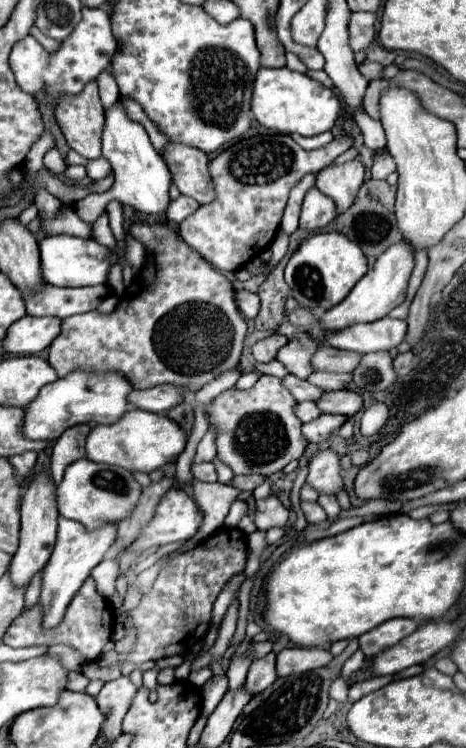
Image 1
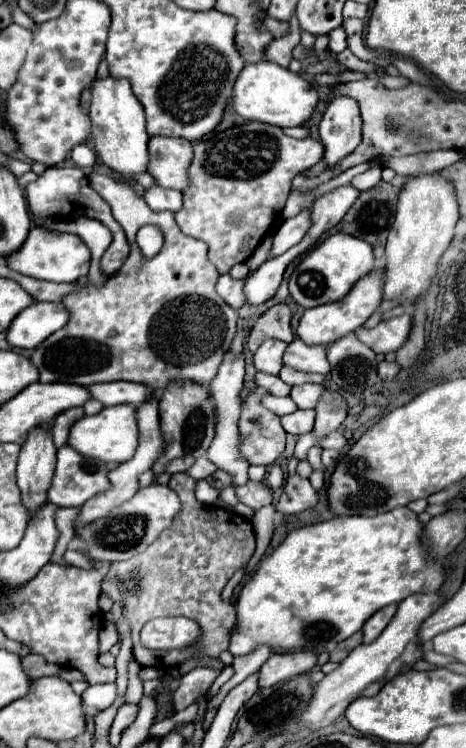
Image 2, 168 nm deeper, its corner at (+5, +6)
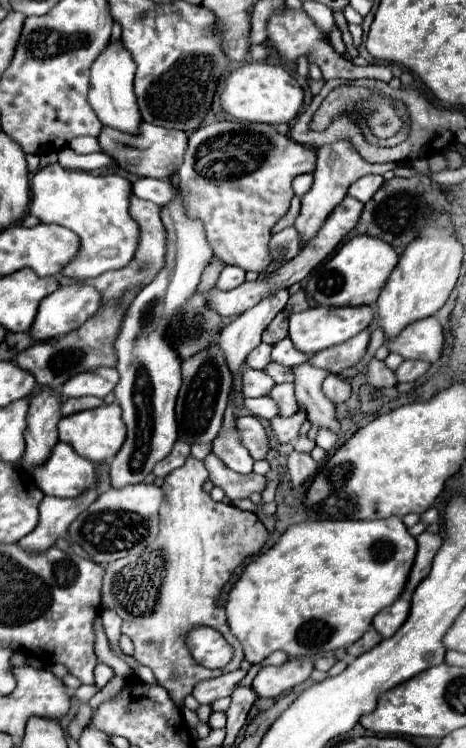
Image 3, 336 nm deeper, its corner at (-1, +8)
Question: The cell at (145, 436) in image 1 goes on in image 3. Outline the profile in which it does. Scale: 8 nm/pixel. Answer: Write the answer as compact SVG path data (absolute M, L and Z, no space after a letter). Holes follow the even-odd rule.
M114 402L114 404L102 404L100 408L94 410L86 410L86 412L78 412L74 416L66 416L60 420L58 424L60 430L60 440L68 442L80 456L92 460L92 462L110 462L118 450L122 448L124 440L126 440L126 424L122 420L122 408Z

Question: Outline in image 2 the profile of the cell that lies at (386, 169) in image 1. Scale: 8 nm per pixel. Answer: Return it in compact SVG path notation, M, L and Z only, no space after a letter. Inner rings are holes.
M372 166L370 170L366 170L366 172L358 174L358 176L352 180L352 186L354 186L356 190L364 192L364 190L368 190L368 188L376 186L378 182L380 182L380 168L378 168L378 166Z

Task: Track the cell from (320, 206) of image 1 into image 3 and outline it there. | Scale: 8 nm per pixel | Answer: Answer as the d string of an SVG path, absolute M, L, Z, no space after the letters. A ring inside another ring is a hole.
M290 226L290 228L284 228L282 232L272 236L268 252L270 252L272 260L294 258L300 250L300 242L302 242L302 238L298 236L298 230L294 226Z

